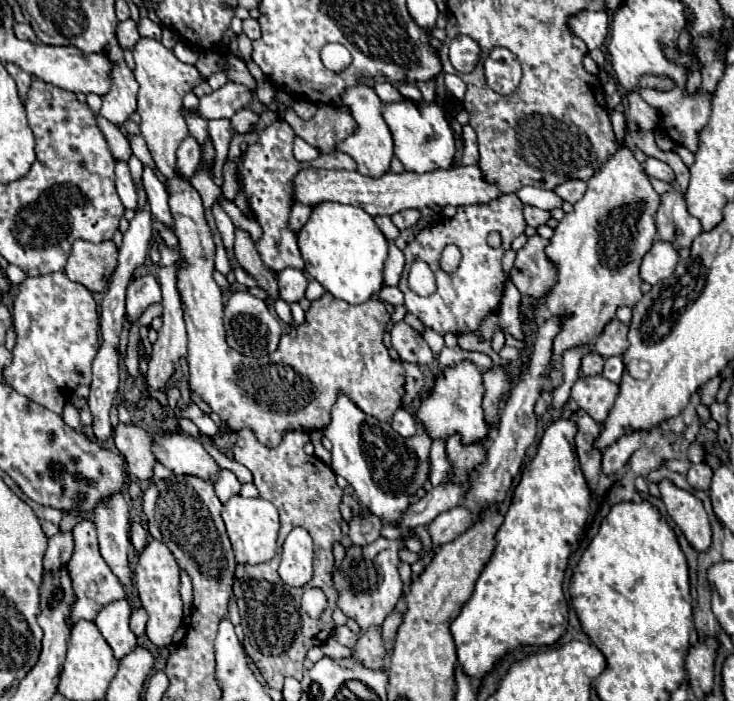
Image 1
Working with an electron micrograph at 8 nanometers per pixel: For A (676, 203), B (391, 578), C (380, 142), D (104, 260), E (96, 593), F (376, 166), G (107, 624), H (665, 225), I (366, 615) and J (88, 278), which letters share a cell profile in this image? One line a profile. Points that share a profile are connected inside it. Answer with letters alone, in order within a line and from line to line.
A H
B I
C F
D J
E
G

